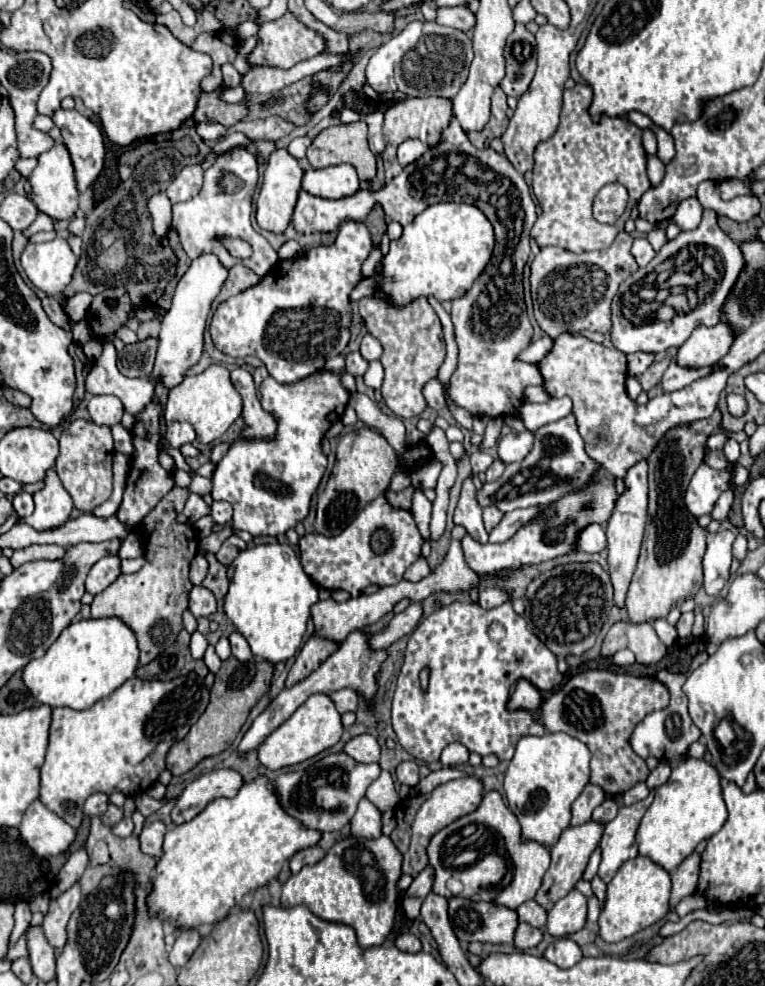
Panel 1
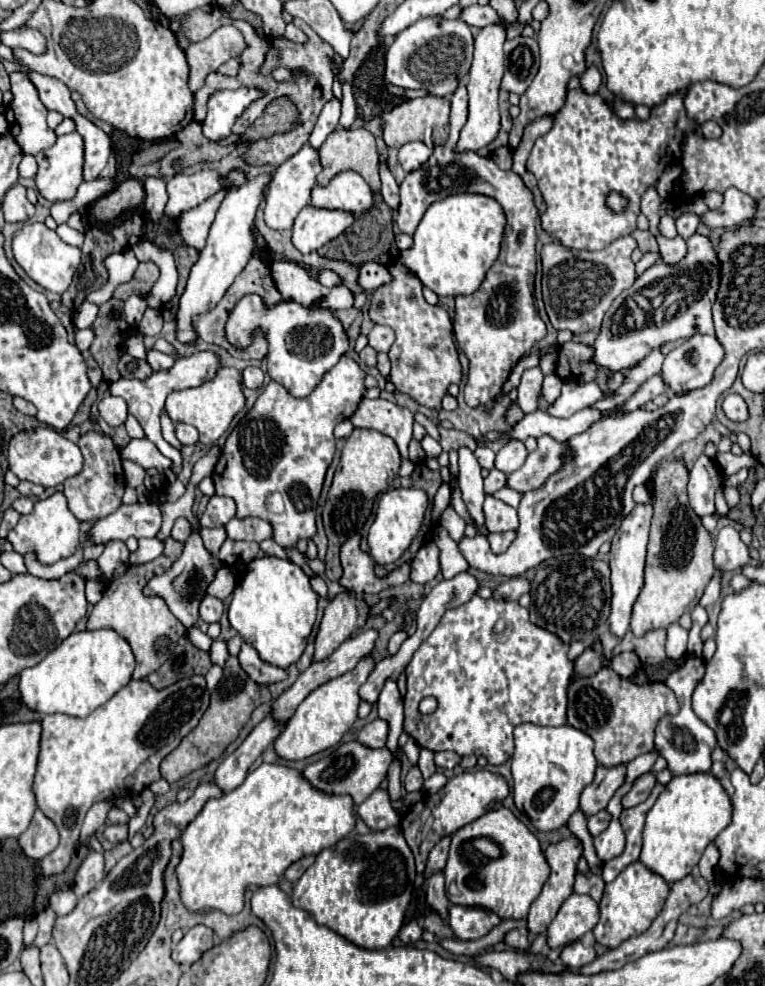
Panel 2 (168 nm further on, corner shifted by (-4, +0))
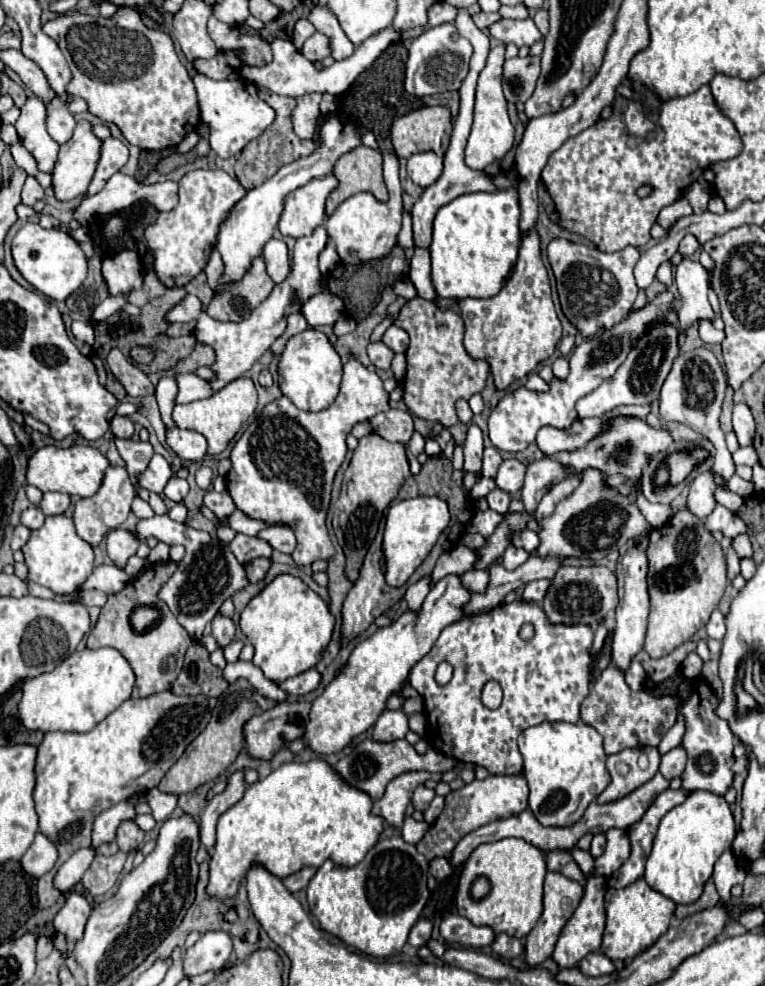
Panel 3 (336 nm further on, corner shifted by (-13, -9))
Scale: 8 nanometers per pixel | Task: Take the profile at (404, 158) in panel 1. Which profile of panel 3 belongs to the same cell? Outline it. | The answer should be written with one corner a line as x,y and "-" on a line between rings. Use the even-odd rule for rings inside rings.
412,154
408,158
408,176
412,178
414,184
426,188
438,180
442,174
442,158
436,154

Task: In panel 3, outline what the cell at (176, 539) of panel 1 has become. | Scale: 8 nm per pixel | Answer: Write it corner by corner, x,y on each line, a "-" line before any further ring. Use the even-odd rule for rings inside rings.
168,560
164,564
156,564
156,566
148,566
142,572
142,576
130,580
124,586
124,590
120,590
118,594
112,594
108,598
106,606
100,612
100,618
98,618
96,626
88,634
88,648
114,646
130,662
130,666
132,666
132,670
136,674
136,688
134,688
134,692
136,692
138,698
170,690
170,684
176,680
178,672
182,670
184,654
186,654
186,650
192,644
190,634
178,624
178,620
166,608
166,604
156,598
158,590
176,572
176,568
178,568
178,564
174,560
-
140,606
154,606
154,608
160,610
158,622
152,628
144,630
144,632
136,632
132,628
132,624
130,624
132,612
136,608
140,608

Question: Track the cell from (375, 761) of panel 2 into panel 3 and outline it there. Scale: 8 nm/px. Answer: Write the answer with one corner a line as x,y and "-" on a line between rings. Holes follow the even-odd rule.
366,738
348,756
344,756
334,768
348,786
354,786
354,788
370,794
372,800
378,800
378,798
382,798
388,782
394,780
398,774
404,774
410,770
426,770
432,774
442,774
442,772
448,772
456,766
458,766
458,762
454,758
450,758
450,756
446,756
434,748
428,748
428,752
424,756
420,756
420,754
416,754
416,750
406,740
382,744
382,742
374,742
374,740

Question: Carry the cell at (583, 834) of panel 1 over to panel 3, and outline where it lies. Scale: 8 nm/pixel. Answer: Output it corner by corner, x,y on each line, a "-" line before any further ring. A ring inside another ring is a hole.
548,872
546,874
546,882
544,882
544,912
538,920
538,924
532,928
532,932
528,934
526,942
528,942
528,950
526,950
526,962
530,966
538,966
542,964
548,956
552,956
552,950
554,950
554,944
558,940
558,934
560,930
564,928
564,924
568,922
568,918
572,916
572,912
576,910
576,906
580,904
582,900
582,886
570,878
566,878
564,874
560,872

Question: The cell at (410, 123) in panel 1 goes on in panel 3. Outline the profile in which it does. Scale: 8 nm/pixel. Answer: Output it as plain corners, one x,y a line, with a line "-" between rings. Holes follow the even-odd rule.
424,106
396,118
390,130
390,140
396,156
402,158
424,150
442,156
450,146
452,128
452,114
446,106

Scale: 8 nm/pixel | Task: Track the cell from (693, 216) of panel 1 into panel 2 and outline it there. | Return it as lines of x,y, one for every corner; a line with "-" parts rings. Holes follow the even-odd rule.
685,213
685,215
681,215
681,217
677,219
677,233
679,233
679,237
683,237
683,239
687,241
687,239
695,233
697,225
699,225
699,217
697,217
695,213

